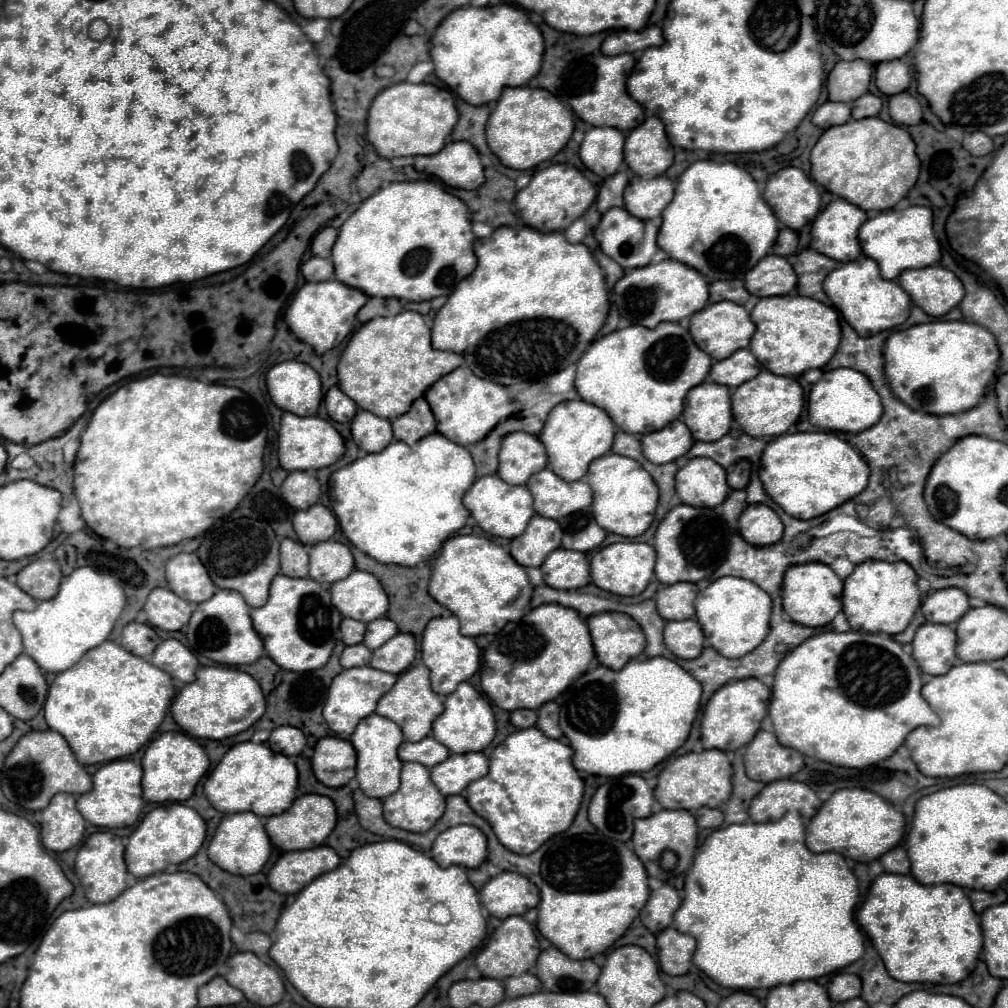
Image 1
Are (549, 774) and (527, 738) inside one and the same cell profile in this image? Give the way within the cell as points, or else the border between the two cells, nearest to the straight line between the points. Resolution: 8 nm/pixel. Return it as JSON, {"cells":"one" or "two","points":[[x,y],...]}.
{"cells":"one","points":[[549,761],[530,754]]}

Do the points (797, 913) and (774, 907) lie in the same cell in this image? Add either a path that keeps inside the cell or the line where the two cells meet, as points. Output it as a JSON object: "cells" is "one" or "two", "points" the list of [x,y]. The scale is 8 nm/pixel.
{"cells":"one","points":[[788,905]]}

